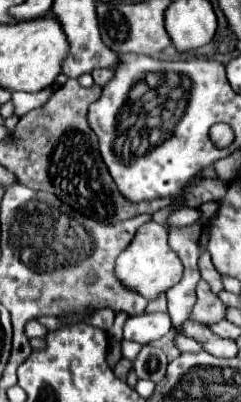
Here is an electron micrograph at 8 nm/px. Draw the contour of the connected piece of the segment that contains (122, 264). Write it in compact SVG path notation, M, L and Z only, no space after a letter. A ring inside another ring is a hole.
M157 222L143 224L137 230L131 244L117 256L117 264L115 264L117 280L127 290L141 294L145 300L157 300L159 294L165 294L165 290L169 290L181 280L181 274L183 274L181 260L167 244L167 228Z

